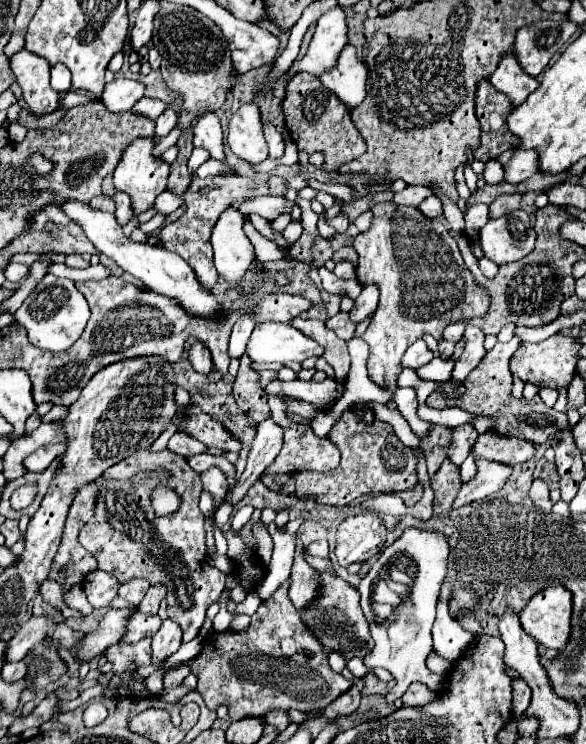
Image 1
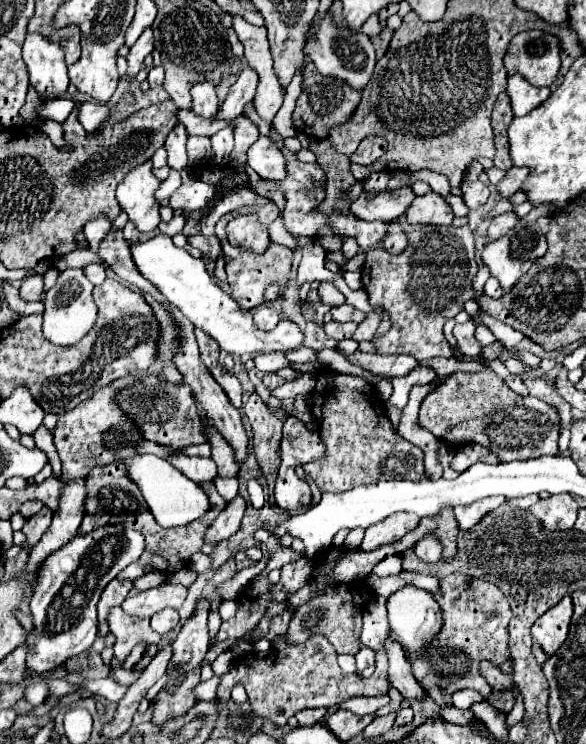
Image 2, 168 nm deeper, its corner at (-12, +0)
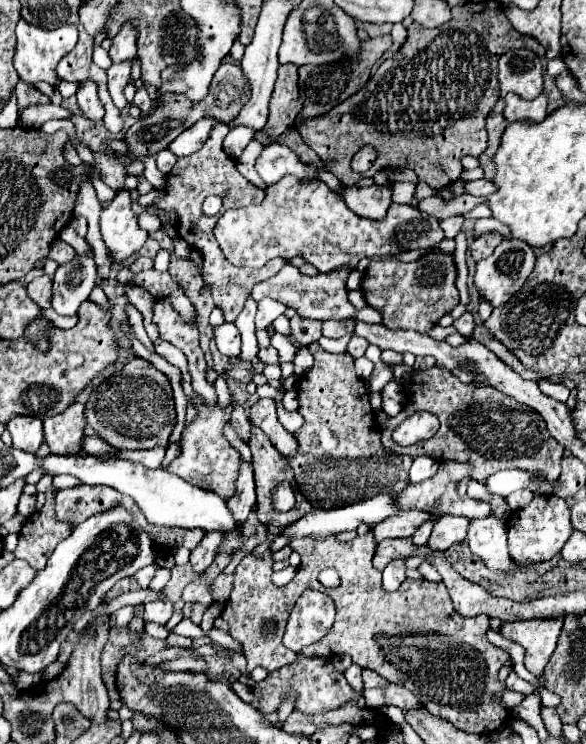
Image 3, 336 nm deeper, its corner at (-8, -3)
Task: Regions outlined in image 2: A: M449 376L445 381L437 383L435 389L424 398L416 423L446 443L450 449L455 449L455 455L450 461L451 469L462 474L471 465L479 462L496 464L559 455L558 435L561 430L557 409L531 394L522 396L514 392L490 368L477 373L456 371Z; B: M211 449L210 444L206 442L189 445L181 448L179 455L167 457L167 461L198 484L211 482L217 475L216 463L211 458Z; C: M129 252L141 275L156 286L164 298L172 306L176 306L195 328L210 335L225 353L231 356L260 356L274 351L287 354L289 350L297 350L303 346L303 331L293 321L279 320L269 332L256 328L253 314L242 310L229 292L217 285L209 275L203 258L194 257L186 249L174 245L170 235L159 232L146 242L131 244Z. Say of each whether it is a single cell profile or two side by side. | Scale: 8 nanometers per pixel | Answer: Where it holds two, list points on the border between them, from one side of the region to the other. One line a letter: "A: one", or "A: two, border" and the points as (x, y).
A: two, border (456, 450), (460, 445), (475, 443), (486, 447), (499, 462)
B: two, border (180, 453), (188, 456), (210, 458)
C: one

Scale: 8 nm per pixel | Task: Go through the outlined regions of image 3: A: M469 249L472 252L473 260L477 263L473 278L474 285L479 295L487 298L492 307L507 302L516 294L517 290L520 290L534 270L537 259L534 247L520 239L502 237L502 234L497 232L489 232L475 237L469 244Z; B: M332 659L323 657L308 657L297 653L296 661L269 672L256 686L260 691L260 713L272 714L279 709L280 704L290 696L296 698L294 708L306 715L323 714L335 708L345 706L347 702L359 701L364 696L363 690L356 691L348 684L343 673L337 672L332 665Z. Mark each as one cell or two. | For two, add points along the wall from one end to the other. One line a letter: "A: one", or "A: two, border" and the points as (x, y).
A: two, border (503, 237), (490, 255), (483, 257), (477, 263)
B: one

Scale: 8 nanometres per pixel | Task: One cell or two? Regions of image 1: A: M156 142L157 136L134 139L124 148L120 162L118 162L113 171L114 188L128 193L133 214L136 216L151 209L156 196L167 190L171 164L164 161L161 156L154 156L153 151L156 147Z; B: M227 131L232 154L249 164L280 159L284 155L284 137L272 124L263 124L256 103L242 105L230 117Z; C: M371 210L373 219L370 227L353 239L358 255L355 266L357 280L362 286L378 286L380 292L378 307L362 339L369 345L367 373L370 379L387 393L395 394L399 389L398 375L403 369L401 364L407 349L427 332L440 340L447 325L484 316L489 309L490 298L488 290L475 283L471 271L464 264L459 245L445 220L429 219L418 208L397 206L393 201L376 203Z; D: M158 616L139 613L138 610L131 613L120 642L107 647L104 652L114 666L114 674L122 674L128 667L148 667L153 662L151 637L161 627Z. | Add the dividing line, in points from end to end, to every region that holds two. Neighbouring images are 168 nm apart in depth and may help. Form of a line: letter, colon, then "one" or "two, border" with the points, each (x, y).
A: one
B: two, border (263, 124), (262, 132), (269, 158)
C: one
D: two, border (150, 638), (141, 638), (133, 643), (127, 641), (120, 642)

